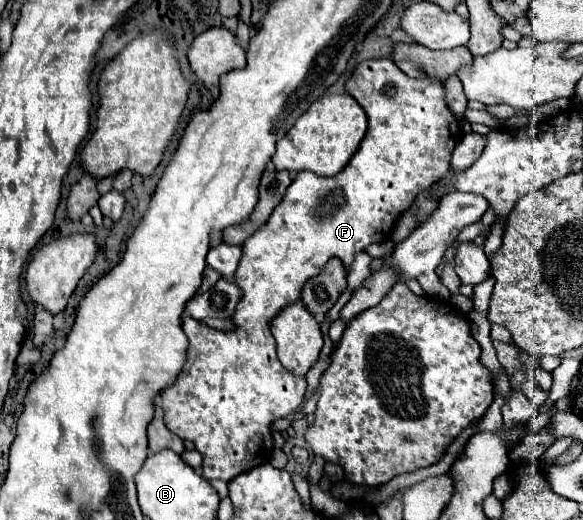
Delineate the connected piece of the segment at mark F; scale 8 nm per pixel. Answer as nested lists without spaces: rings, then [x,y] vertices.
[[[392,59],[362,61],[362,63],[356,67],[356,71],[350,75],[350,79],[346,81],[346,93],[350,93],[350,95],[362,105],[362,109],[366,111],[366,115],[368,115],[368,133],[366,133],[366,137],[362,139],[360,149],[354,153],[354,157],[350,159],[350,163],[348,163],[338,175],[334,175],[334,177],[320,177],[320,175],[316,175],[316,173],[312,173],[312,171],[300,171],[300,173],[296,175],[296,181],[292,181],[292,185],[288,187],[288,191],[286,191],[286,195],[284,195],[284,199],[282,199],[282,203],[280,203],[280,205],[274,209],[274,213],[270,215],[268,223],[266,223],[262,229],[258,229],[258,233],[254,233],[250,239],[246,239],[246,243],[242,245],[242,259],[240,259],[240,265],[238,265],[240,269],[236,269],[234,279],[232,279],[232,281],[242,289],[242,293],[244,293],[242,299],[240,299],[240,303],[238,303],[238,307],[236,307],[236,313],[234,313],[234,317],[232,317],[236,329],[234,329],[232,333],[224,333],[224,331],[210,329],[208,325],[202,325],[202,323],[194,321],[194,319],[188,317],[188,315],[182,317],[182,329],[184,329],[184,333],[186,333],[186,337],[188,337],[188,343],[190,343],[190,345],[188,345],[188,357],[186,357],[186,363],[184,363],[182,371],[178,373],[176,381],[174,381],[172,385],[168,385],[168,387],[160,393],[160,399],[162,399],[162,409],[164,409],[164,423],[166,423],[166,427],[168,427],[172,433],[176,433],[180,439],[192,441],[194,447],[202,453],[202,457],[204,457],[204,473],[202,473],[202,475],[204,475],[206,479],[224,479],[224,481],[232,481],[236,475],[240,475],[240,473],[244,473],[244,471],[248,471],[248,469],[252,469],[252,467],[256,467],[256,465],[266,463],[266,461],[270,459],[272,449],[274,449],[272,433],[270,433],[270,423],[272,423],[274,419],[288,417],[288,415],[296,413],[298,407],[300,407],[300,403],[302,403],[302,397],[304,397],[304,391],[306,391],[306,377],[298,377],[298,375],[290,373],[290,371],[278,361],[278,357],[276,357],[276,343],[274,343],[274,337],[272,337],[272,333],[270,333],[270,321],[272,321],[272,317],[274,317],[282,307],[286,307],[288,303],[294,303],[294,301],[300,299],[300,291],[302,291],[304,283],[306,283],[310,277],[318,275],[318,273],[322,271],[322,265],[324,265],[330,257],[334,257],[334,255],[340,257],[342,263],[344,263],[344,267],[348,269],[356,253],[364,251],[370,243],[378,243],[378,241],[388,239],[390,233],[392,233],[392,229],[394,229],[394,225],[396,225],[396,221],[398,221],[398,217],[412,205],[412,201],[416,199],[416,195],[418,195],[420,191],[428,189],[432,183],[436,183],[436,181],[448,171],[448,167],[450,167],[450,155],[452,155],[454,147],[458,145],[458,141],[464,137],[464,133],[462,133],[462,129],[460,129],[460,125],[458,125],[458,119],[454,117],[454,113],[450,111],[450,107],[448,107],[448,103],[446,103],[446,87],[444,87],[444,81],[434,79],[434,77],[412,79],[412,77],[408,77],[406,73],[402,73],[398,67],[394,67],[394,61],[392,61]]]

